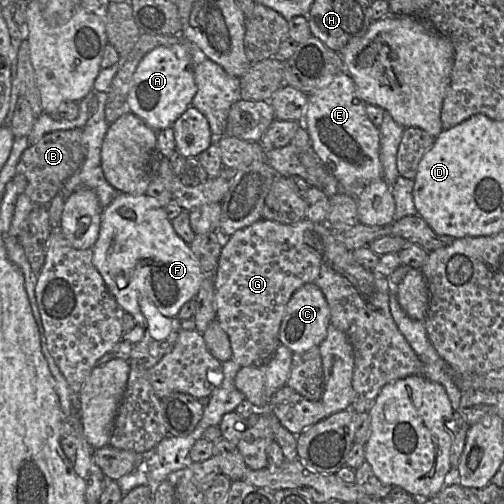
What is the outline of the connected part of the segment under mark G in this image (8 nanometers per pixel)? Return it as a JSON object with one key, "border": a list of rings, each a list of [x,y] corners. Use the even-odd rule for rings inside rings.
{"border":[[[305,218],[292,224],[260,219],[241,228],[223,240],[218,265],[213,276],[216,319],[229,336],[232,358],[240,366],[262,368],[280,345],[279,331],[282,317],[292,294],[306,283],[317,285],[330,307],[330,324],[346,334],[354,351],[352,379],[354,412],[369,412],[382,388],[391,382],[422,375],[423,365],[398,329],[389,306],[388,281],[359,265],[347,249],[333,236],[327,223]]]}

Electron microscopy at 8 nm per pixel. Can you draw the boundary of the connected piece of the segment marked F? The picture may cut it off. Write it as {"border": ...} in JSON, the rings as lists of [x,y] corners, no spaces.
{"border":[[[119,195],[102,210],[93,264],[118,305],[131,314],[154,339],[165,338],[181,307],[193,299],[207,275],[186,243],[174,230],[165,208],[147,195]]]}

